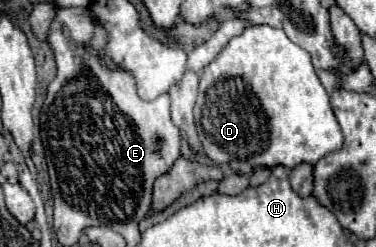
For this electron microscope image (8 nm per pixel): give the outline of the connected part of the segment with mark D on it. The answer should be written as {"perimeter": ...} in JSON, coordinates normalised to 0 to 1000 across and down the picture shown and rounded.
{"perimeter":[[[662,105],[646,138],[625,146],[551,275],[540,275],[519,494],[545,623],[582,664],[657,648],[673,672],[726,680],[753,664],[779,680],[801,656],[843,664],[859,632],[907,607],[912,591],[912,543],[886,462],[880,397],[832,275],[827,219],[774,170],[747,113],[721,105]]]}

